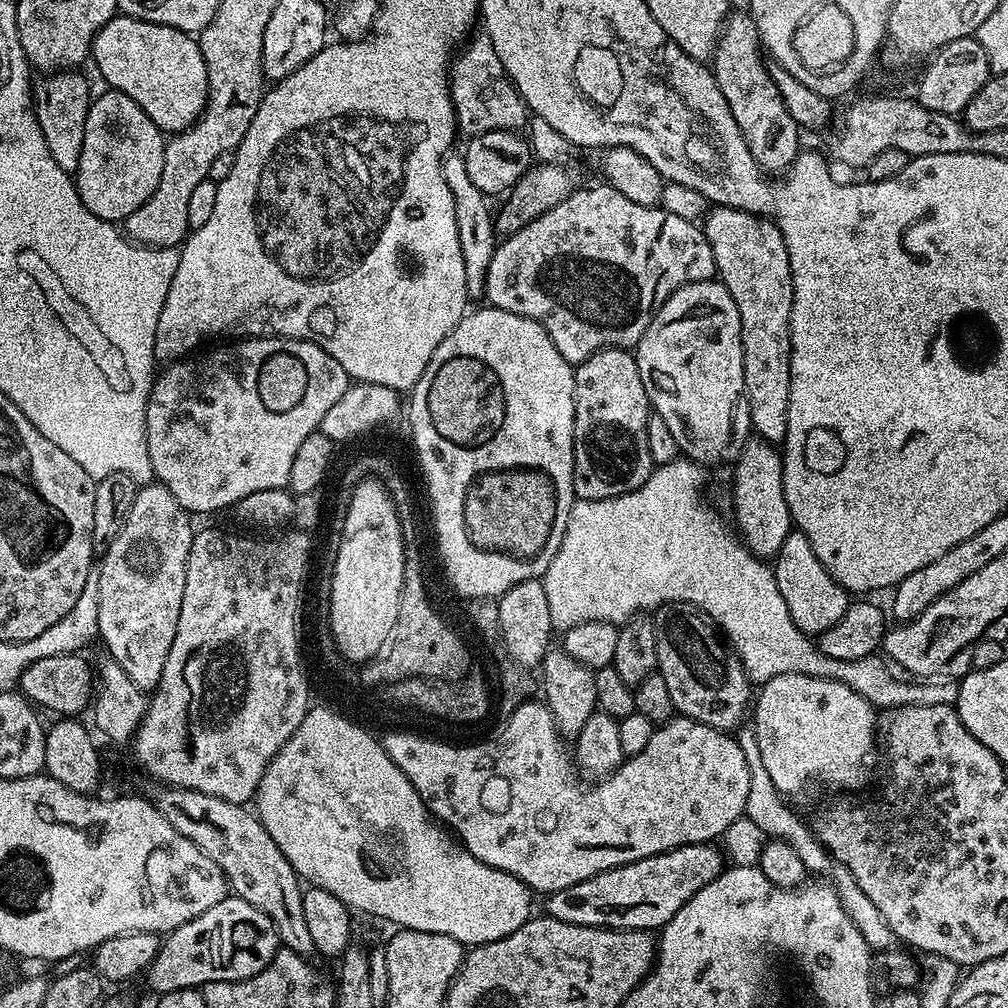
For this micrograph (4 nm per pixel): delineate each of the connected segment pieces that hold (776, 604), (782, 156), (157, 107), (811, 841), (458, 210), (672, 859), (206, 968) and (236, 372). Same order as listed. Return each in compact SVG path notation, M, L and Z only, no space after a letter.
M681 458L669 464L653 467L647 482L626 494L615 496L614 498L602 498L601 500L576 500L573 503L570 510L570 518L566 522L566 534L562 538L562 546L558 546L558 554L554 554L550 566L542 577L544 589L546 590L546 603L550 606L553 629L573 628L582 622L606 622L607 624L619 626L627 620L631 620L633 616L639 616L649 610L661 608L663 604L693 604L695 608L701 608L714 621L716 627L720 629L725 641L742 662L742 666L753 685L763 686L766 682L770 682L770 678L778 678L778 674L806 674L814 678L837 680L846 686L850 686L850 690L854 690L854 694L862 694L862 698L869 700L873 708L877 710L891 710L905 708L906 706L955 705L958 698L958 690L960 689L960 685L955 679L944 678L939 682L929 682L924 678L905 678L903 675L897 674L893 665L880 654L873 654L857 660L835 660L822 654L819 647L814 643L813 637L807 636L805 632L800 632L798 626L794 626L794 618L790 618L790 610L786 610L786 601L783 600L782 593L778 590L778 582L774 578L771 567L761 557L752 555L744 547L743 543L738 542L733 533L732 537L728 533L727 526L720 521L719 514L714 509L708 508L707 502L704 501L704 472L705 469L697 464L696 461Z
M733 11L725 20L724 29L720 31L720 36L716 40L716 50L710 57L710 67L718 82L718 90L722 90L722 98L726 98L726 106L730 106L730 114L734 114L734 122L738 122L742 138L746 138L746 146L750 146L750 154L754 154L754 162L758 162L761 170L769 174L787 172L788 167L795 162L796 155L802 151L802 132L794 118L790 118L790 110L786 110L786 102L782 102L778 86L774 86L772 73L762 51L758 26L754 26L754 18L747 11Z
M117 14L106 26L98 30L92 43L91 63L96 63L105 85L115 91L126 94L160 127L165 134L185 132L187 128L204 112L208 104L208 75L206 62L202 58L200 41L195 35L170 26L139 20L133 16Z
M750 726L743 727L736 737L742 747L742 754L745 755L751 776L750 789L744 807L745 815L752 822L757 823L758 828L764 832L765 837L782 840L792 845L798 858L801 859L811 875L829 880L829 883L832 884L838 894L839 901L842 902L847 916L861 931L871 950L877 952L893 947L895 941L893 932L886 926L885 919L882 918L882 914L879 913L874 902L871 902L870 898L862 893L861 887L858 886L857 880L850 873L849 868L830 855L828 849L820 843L815 833L812 832L811 827L806 822L804 824L799 816L790 807L786 806L787 801L779 793L778 782L773 778L775 775L765 762L764 757L762 757L762 750L759 749L755 729Z
M449 154L444 157L442 174L446 178L446 186L450 186L450 194L454 194L454 218L458 221L458 242L462 242L462 262L466 265L466 290L469 301L485 295L486 274L490 270L490 258L494 258L494 250L498 243L498 233L494 221L494 208L491 208L489 197L485 196L470 174L466 174L466 162L463 155Z
M715 843L678 846L669 852L654 854L633 864L611 868L602 874L594 874L586 878L586 882L578 882L566 890L553 892L547 897L546 912L547 915L558 918L562 922L581 924L587 928L659 930L666 922L670 922L670 918L674 918L674 914L678 914L678 910L682 910L682 906L686 906L690 898L694 898L694 894L698 894L698 890L702 890L702 886L714 882L714 878L718 878L725 867L726 857Z
M234 894L210 906L206 914L198 914L190 922L175 928L163 937L158 954L149 966L146 979L155 994L183 988L203 989L210 982L238 982L262 974L282 945L274 930L274 922Z
M261 336L259 338L240 338L229 348L216 348L213 352L208 352L205 356L192 354L187 358L181 358L169 363L164 373L157 375L152 381L152 391L148 393L148 409L146 410L146 442L148 443L148 453L152 463L153 477L159 483L174 494L174 498L184 507L184 511L189 514L195 512L220 512L223 508L231 509L242 498L250 494L258 494L258 490L274 490L275 488L288 488L290 478L290 468L294 466L294 454L298 454L298 446L310 438L312 432L319 429L322 418L326 418L326 410L346 394L350 387L350 377L346 370L326 350L322 350L317 344L312 344L309 340L287 340L285 336Z

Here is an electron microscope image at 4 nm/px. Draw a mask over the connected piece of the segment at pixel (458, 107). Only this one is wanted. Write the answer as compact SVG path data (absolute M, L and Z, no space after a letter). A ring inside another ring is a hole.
M487 34L479 35L471 37L472 45L461 56L459 53L450 65L456 127L468 138L496 130L514 132L523 129L523 124L530 120L528 106L520 97L520 91L512 85L512 79L506 74L490 38Z

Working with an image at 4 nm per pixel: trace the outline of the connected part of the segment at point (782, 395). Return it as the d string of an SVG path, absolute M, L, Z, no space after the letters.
M716 206L702 221L704 237L710 242L714 254L716 276L726 286L734 306L738 306L738 318L742 330L742 370L744 371L744 399L748 402L752 431L759 439L777 446L783 445L788 429L788 407L790 406L790 358L792 357L792 271L786 242L775 220L745 212L743 208Z

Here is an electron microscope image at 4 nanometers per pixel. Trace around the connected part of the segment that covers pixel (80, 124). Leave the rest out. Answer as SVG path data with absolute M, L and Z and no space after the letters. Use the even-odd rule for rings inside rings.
M80 70L54 72L43 77L35 85L34 107L38 126L42 126L42 138L54 157L54 162L69 174L75 173L78 158L82 158L82 142L86 138L86 114L94 99L94 92L88 89L88 80Z

